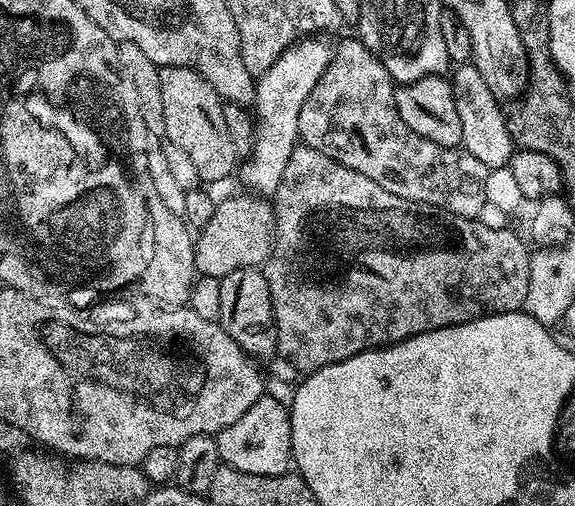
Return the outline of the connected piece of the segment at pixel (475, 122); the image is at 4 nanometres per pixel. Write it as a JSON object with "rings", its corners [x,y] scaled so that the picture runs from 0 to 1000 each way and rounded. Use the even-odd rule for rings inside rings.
{"rings":[[[823,126],[793,128],[783,140],[781,160],[788,182],[788,206],[795,206],[795,231],[802,237],[803,294],[814,296],[823,308],[830,308],[830,316],[837,316],[837,324],[843,324],[849,338],[875,336],[883,326],[899,291],[882,251],[882,225],[878,217],[868,211],[873,209],[870,196],[861,194],[857,182],[850,182],[850,166],[843,166],[843,156],[837,152],[837,142],[830,142],[830,134]]]}

